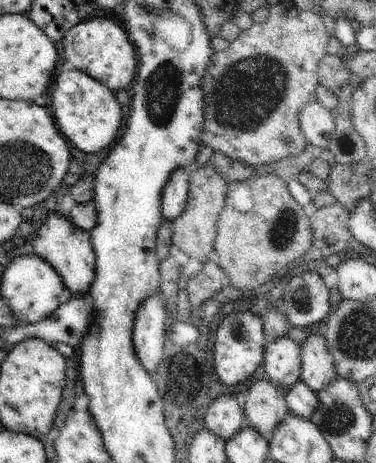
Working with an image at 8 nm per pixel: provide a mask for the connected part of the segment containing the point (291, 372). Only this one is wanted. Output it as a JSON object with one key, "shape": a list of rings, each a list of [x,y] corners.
{"shape":[[[289,336],[278,337],[266,344],[264,369],[266,378],[288,392],[301,379],[302,348]]]}

